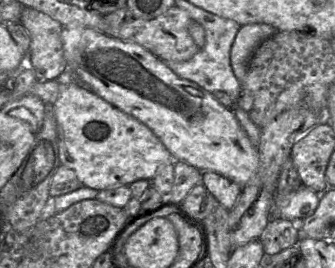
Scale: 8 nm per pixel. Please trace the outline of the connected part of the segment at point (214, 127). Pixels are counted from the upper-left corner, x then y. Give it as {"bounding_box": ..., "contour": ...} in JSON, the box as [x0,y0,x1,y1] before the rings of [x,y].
{"bounding_box":[61,27,260,187],"contour":[[[63,27],[61,40],[67,64],[65,78],[73,78],[111,105],[148,126],[171,153],[174,161],[186,162],[200,171],[216,172],[241,187],[247,185],[258,173],[260,159],[257,146],[241,127],[233,110],[221,105],[212,93],[196,83],[178,77],[149,50],[89,27]]]}

